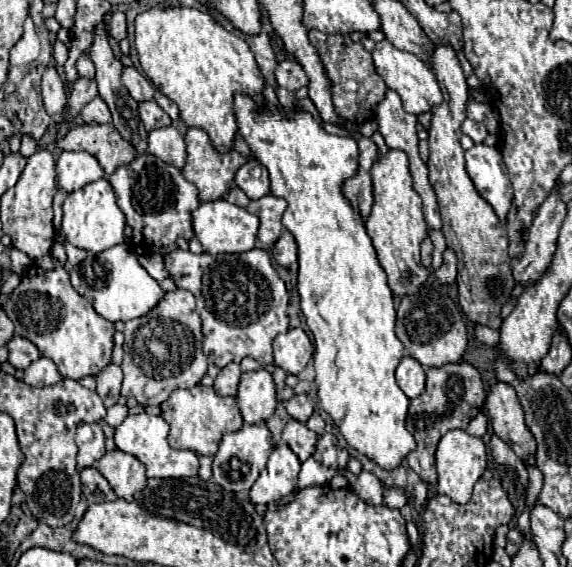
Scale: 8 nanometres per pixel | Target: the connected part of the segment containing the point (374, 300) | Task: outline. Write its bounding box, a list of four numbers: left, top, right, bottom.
[235,93,415,469]

